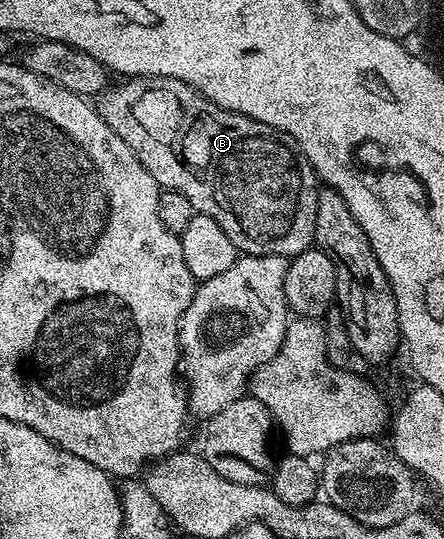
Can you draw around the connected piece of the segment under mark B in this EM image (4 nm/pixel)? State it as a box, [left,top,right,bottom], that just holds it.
[96,76,318,260]

